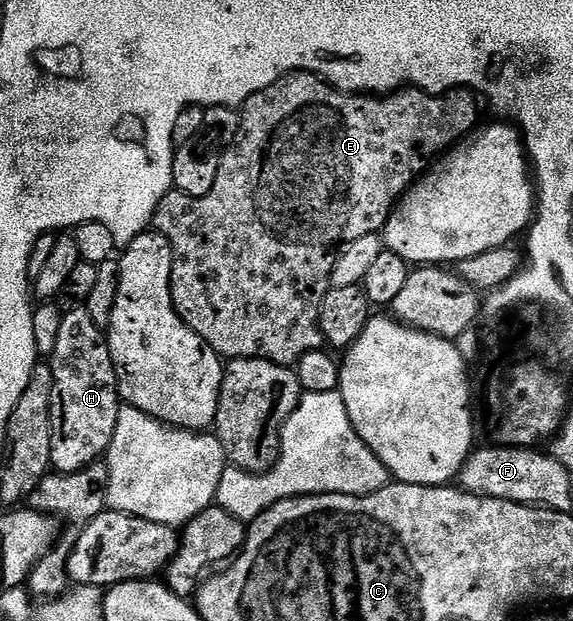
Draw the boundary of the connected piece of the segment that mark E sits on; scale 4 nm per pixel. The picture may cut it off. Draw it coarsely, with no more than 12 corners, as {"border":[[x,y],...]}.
{"border":[[285,75],[173,189],[175,312],[227,361],[320,350],[339,250],[476,130],[467,89]]}

